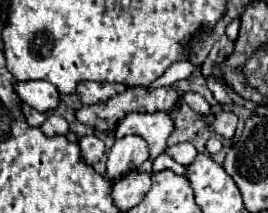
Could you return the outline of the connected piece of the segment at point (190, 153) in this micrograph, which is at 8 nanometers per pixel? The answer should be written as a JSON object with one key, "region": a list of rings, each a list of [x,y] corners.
{"region":[[[191,143],[175,145],[175,147],[167,149],[167,153],[169,153],[175,161],[179,161],[181,165],[191,165],[191,163],[195,161],[195,157],[197,157],[197,151],[195,151],[195,147],[193,147]]]}

